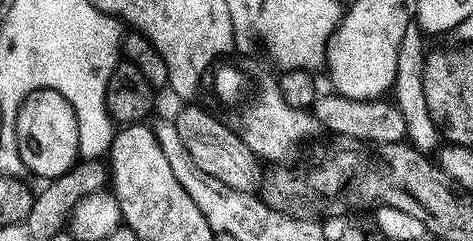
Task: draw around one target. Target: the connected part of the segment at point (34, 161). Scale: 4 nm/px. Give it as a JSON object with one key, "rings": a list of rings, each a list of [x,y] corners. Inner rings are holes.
{"rings":[[[38,90],[34,94],[25,95],[22,98],[22,106],[18,109],[18,154],[22,157],[22,165],[27,171],[39,174],[42,180],[59,178],[64,172],[72,169],[80,160],[78,145],[80,144],[80,132],[76,112],[64,96],[55,90]]]}

